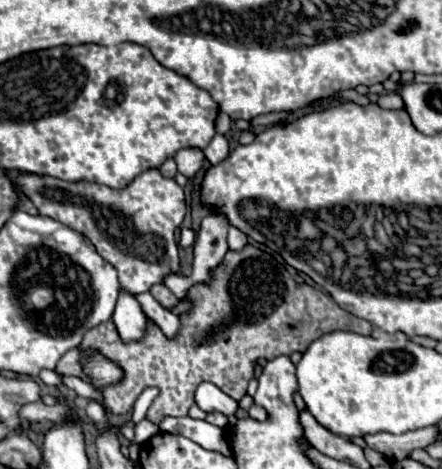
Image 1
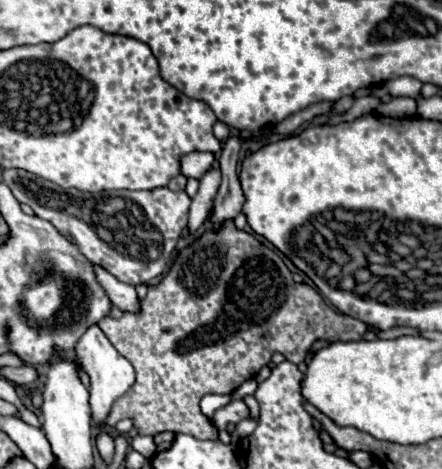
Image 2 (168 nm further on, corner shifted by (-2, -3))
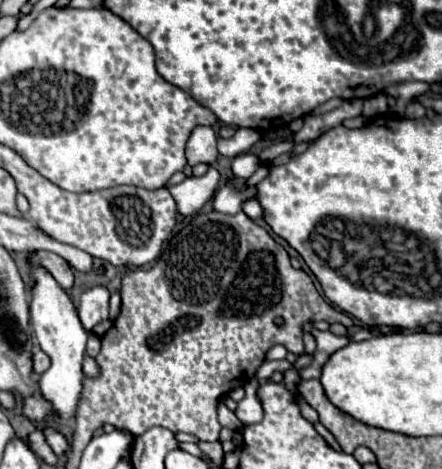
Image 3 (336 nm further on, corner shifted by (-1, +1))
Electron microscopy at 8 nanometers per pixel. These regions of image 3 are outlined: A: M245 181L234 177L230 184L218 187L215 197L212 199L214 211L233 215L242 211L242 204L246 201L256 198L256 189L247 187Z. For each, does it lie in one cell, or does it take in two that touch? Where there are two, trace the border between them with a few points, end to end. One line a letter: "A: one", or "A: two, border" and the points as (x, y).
A: one

